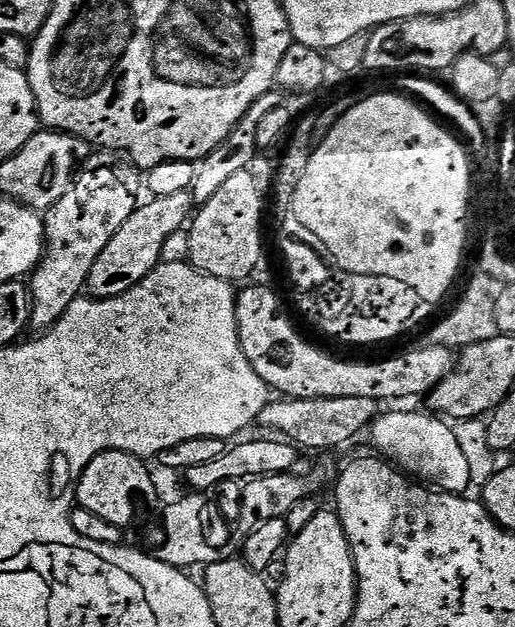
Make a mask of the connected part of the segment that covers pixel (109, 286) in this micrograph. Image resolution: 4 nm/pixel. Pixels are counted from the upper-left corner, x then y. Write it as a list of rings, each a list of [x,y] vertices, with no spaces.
[[[190,191],[172,193],[172,197],[154,197],[149,201],[151,203],[143,202],[134,210],[132,217],[128,217],[128,221],[124,221],[124,225],[116,229],[116,237],[112,237],[112,241],[104,245],[104,253],[96,257],[88,284],[89,294],[93,298],[120,297],[128,293],[128,289],[144,281],[144,277],[156,270],[163,260],[168,237],[183,230],[191,222],[192,212],[196,207]]]

